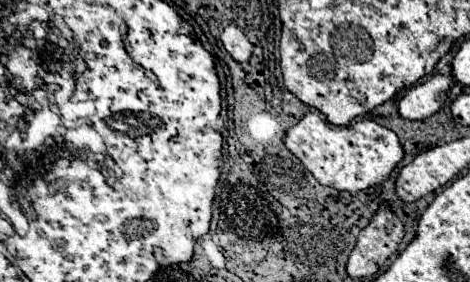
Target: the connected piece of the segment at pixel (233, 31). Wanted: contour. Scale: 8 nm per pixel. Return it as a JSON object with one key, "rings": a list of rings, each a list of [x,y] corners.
{"rings":[[[230,25],[222,31],[222,45],[224,49],[230,53],[230,57],[238,63],[246,63],[252,55],[252,45],[246,39],[246,35],[242,33],[242,29],[238,29],[236,25]]]}

